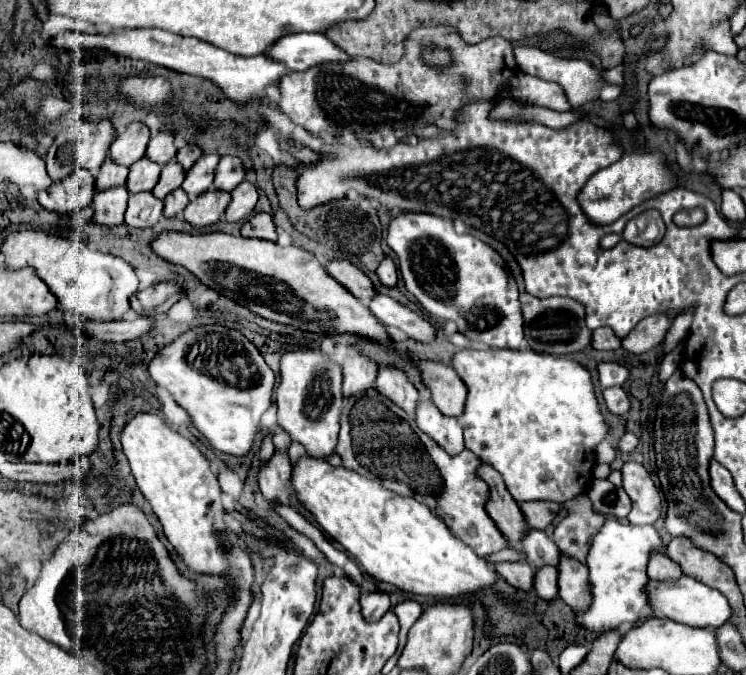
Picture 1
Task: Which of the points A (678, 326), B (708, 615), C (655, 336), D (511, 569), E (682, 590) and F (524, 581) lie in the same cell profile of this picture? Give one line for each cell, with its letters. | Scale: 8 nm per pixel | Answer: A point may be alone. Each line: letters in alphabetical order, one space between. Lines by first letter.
A
B E
C
D F

